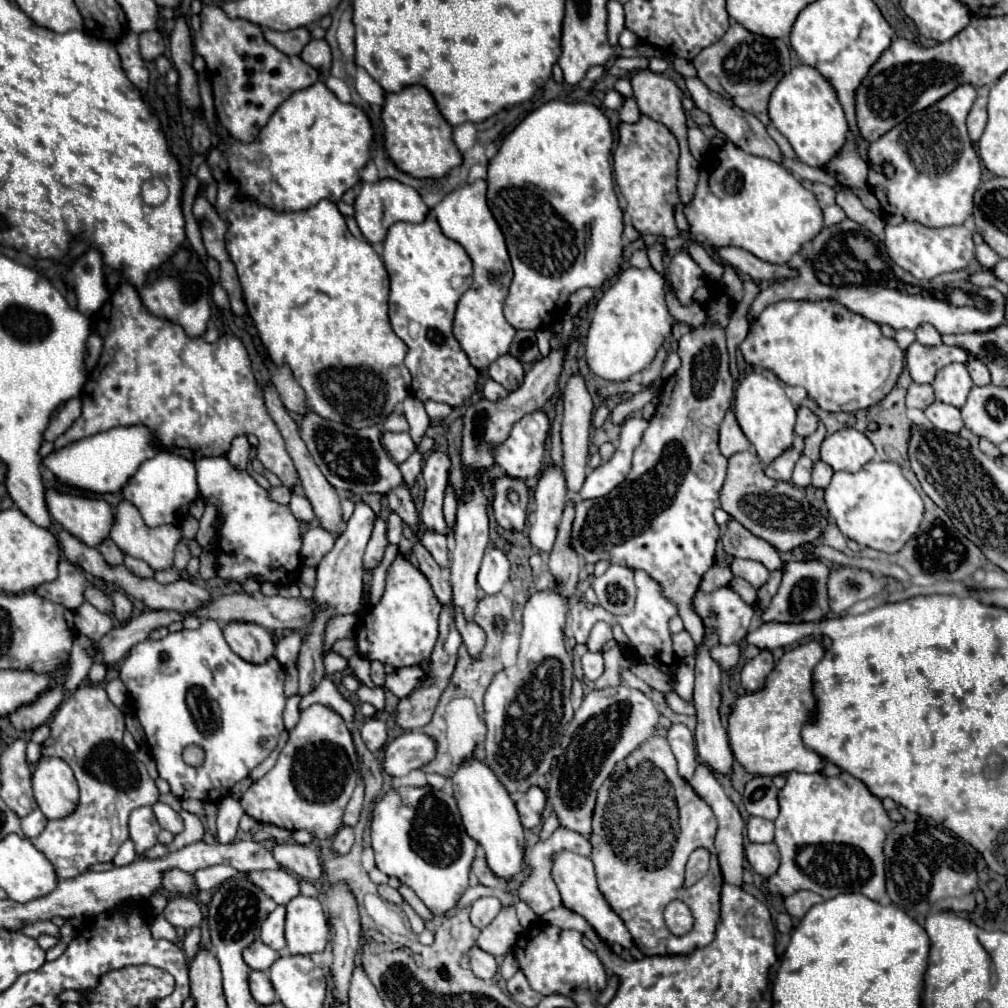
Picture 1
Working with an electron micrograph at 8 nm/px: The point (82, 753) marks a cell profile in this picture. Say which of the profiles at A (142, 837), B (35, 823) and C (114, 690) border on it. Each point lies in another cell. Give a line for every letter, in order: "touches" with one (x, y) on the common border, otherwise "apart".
A: touches (129, 816)
B: touches (41, 832)
C: touches (109, 698)

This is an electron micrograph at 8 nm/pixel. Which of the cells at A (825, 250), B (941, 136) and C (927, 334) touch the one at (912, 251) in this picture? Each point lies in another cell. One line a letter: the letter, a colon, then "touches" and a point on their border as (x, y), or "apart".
A: touches (900, 266)
B: touches (931, 226)
C: apart

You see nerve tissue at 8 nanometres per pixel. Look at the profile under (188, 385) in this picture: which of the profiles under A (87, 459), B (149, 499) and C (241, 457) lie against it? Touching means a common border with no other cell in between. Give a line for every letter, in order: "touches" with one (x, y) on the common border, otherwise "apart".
A: touches (113, 428)
B: touches (177, 454)
C: touches (233, 440)

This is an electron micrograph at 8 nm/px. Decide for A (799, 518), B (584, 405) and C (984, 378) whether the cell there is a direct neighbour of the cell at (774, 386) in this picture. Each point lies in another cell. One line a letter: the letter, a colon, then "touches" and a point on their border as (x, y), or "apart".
A: touches (758, 457)
B: apart
C: apart

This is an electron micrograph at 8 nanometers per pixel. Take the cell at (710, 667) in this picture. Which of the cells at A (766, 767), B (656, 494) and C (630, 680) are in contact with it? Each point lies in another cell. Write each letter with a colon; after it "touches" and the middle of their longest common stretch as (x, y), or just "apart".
A: touches (729, 745)
B: touches (702, 635)
C: apart

